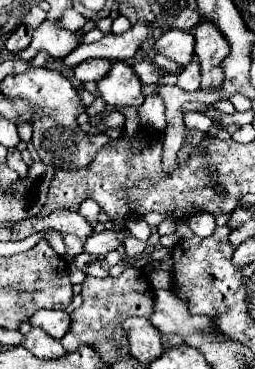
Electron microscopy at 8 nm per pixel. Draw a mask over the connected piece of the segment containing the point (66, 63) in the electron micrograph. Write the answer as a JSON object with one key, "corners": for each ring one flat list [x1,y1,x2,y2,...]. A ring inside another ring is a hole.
{"corners":[[135,23,135,25,131,25,129,31,125,31,121,35,109,33,97,43,91,43,91,45,81,43,75,51,71,51,71,55,67,55,67,59,63,59,63,67,65,69,77,67,79,63,83,63,85,59,91,59,91,57,103,57,109,61,129,61,141,47,141,43,157,29,159,27,155,27,155,25]]}

